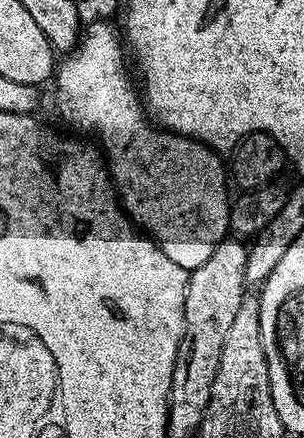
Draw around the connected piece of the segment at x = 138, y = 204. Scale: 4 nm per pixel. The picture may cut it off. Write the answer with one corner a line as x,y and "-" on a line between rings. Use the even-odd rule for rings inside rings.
94,23
91,27
89,24
83,30
78,46
63,58
66,59
63,63
61,60
57,64
58,111
64,122
71,123
82,131
98,131
104,163
123,211
164,249
164,254
171,261
176,261
176,265
180,265
185,271
192,272
204,265
204,261
212,257
212,249
216,249
216,245
227,238
232,202
231,196
226,196
228,171
224,163
218,160
221,158
205,143
176,135
151,122
144,110
139,88
132,75
130,80
130,75
126,72
128,59
124,54
124,43
120,38
119,28
115,24
114,27
110,23

